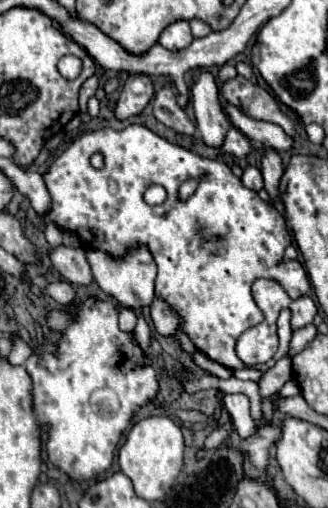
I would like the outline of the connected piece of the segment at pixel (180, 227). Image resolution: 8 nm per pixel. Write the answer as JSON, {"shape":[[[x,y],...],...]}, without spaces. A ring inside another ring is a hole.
{"shape":[[[128,125],[122,131],[100,129],[82,135],[54,161],[50,171],[44,173],[44,181],[52,195],[52,207],[44,215],[44,221],[54,221],[60,229],[78,233],[86,249],[102,249],[112,257],[122,257],[130,245],[146,245],[158,265],[156,295],[178,309],[178,315],[184,319],[184,333],[196,349],[232,371],[242,369],[234,353],[236,339],[242,331],[264,321],[264,313],[250,291],[252,283],[260,277],[274,279],[290,299],[298,299],[310,291],[310,279],[300,261],[284,261],[284,251],[292,243],[292,237],[282,215],[270,203],[264,203],[256,191],[246,189],[224,161],[204,159],[158,137],[144,125]],[[94,153],[104,157],[104,167],[92,167],[90,157]],[[202,173],[208,177],[196,187],[192,197],[182,201],[178,197],[180,183],[196,179]],[[150,185],[162,185],[166,189],[168,199],[162,205],[152,207],[144,203],[142,195]]]}

